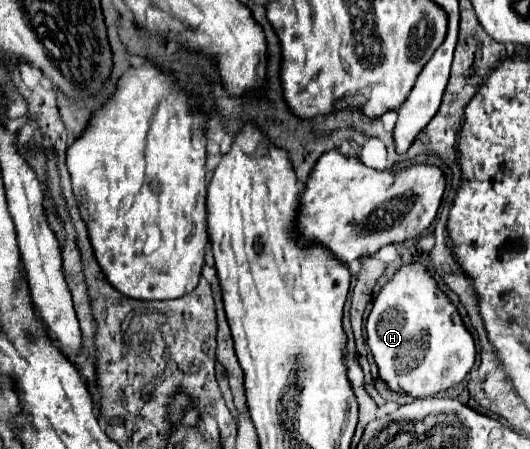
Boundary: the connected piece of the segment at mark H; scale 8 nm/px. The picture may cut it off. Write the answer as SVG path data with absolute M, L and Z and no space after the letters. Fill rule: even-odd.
M411 262L403 266L381 288L365 328L367 328L367 346L379 368L379 378L383 380L387 390L399 396L429 398L439 392L445 392L457 386L475 364L475 342L471 332L465 328L451 300L445 294L441 294L441 290L435 286L433 274L419 262Z

